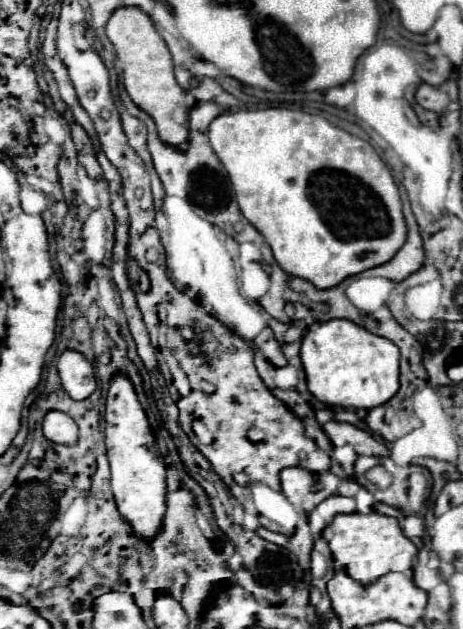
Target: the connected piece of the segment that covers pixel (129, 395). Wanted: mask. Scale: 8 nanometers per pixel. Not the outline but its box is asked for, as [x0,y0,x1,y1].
[106,376,166,538]

